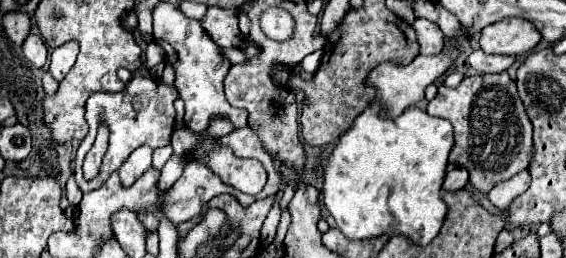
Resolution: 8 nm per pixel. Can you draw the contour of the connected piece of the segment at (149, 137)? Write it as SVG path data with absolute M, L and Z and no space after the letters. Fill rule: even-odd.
M135 75L123 91L119 93L95 93L93 97L89 97L87 101L87 111L85 111L85 119L89 123L89 133L87 137L81 141L77 153L75 153L75 179L77 179L77 185L83 193L89 193L93 189L99 189L107 177L111 173L115 173L121 163L141 145L149 145L149 147L163 147L169 143L171 139L171 133L173 133L173 123L175 123L175 109L173 109L173 101L179 97L177 89L175 87L167 87L163 85L161 81L157 79L151 79L151 77L143 77L143 75ZM103 117L103 121L109 125L111 129L111 139L109 139L109 149L103 157L103 165L101 165L101 171L95 179L87 181L83 177L83 171L81 171L81 163L83 163L83 157L85 153L91 149L93 141L95 141L95 135L97 135L97 125L99 125L99 119Z

